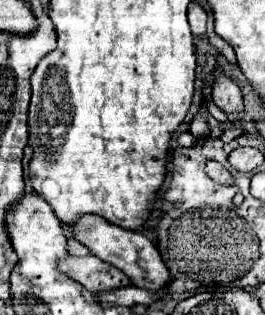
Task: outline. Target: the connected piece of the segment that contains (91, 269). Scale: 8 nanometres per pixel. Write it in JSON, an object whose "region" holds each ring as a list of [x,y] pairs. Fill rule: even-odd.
{"region":[[[94,254],[88,256],[64,256],[58,262],[58,270],[82,284],[88,292],[104,292],[130,286],[130,280],[110,264],[100,264]]]}

